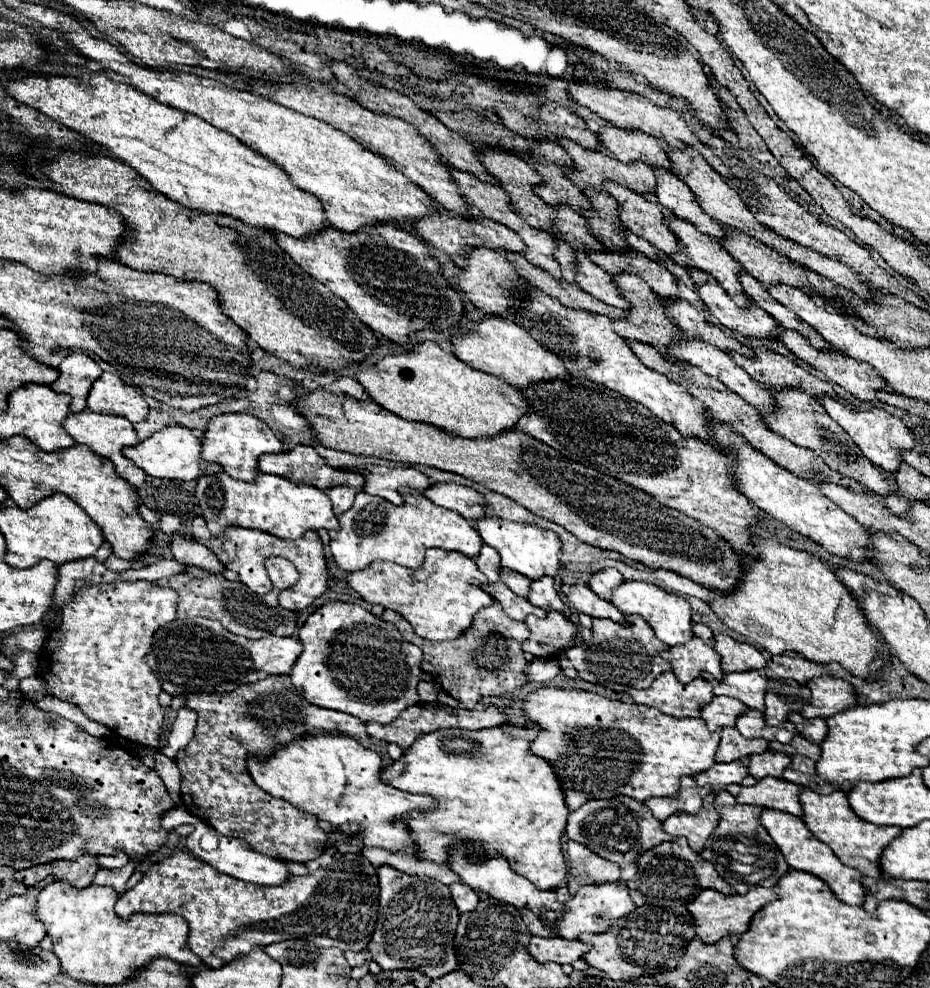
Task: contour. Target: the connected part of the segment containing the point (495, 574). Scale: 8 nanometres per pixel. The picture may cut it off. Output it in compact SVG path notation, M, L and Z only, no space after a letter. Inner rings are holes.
M483 546L479 556L475 558L479 570L489 578L489 582L497 582L499 580L499 572L501 572L501 564L499 564L499 554L495 552L495 548L491 546Z

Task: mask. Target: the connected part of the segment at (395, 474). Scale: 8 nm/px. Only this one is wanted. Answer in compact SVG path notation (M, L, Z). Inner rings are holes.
M367 464L367 466L363 466L361 474L367 480L367 488L363 488L367 494L381 496L397 506L403 504L403 496L399 494L401 486L409 486L409 488L415 488L419 492L425 492L431 486L429 476L419 472L413 466L387 468L387 466Z

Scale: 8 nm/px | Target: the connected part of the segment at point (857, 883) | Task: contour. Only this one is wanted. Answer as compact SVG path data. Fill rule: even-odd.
M763 810L761 812L761 824L771 832L775 844L781 848L787 864L793 868L793 870L801 870L801 872L809 872L821 880L825 880L833 894L843 900L845 904L849 906L863 906L865 902L865 888L861 884L861 878L863 874L859 874L859 870L851 868L851 866L845 866L835 854L831 848L827 848L827 844L823 844L821 840L817 840L815 836L811 836L807 824L793 816L793 814L787 814L787 812L781 812L781 810Z

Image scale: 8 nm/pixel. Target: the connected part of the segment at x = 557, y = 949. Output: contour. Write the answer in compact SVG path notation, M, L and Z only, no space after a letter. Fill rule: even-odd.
M533 936L529 942L529 954L537 962L557 962L557 964L571 964L583 958L589 952L589 946L579 940L563 940L563 938L537 938Z

